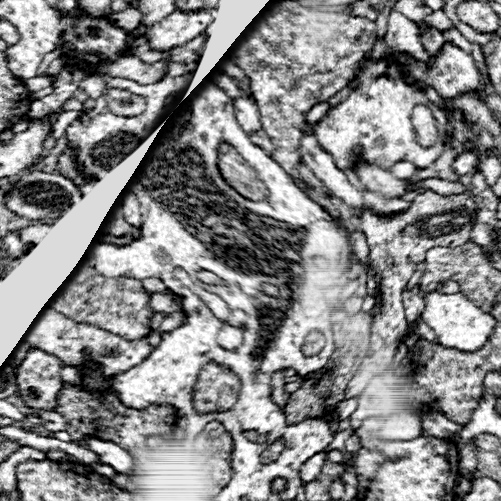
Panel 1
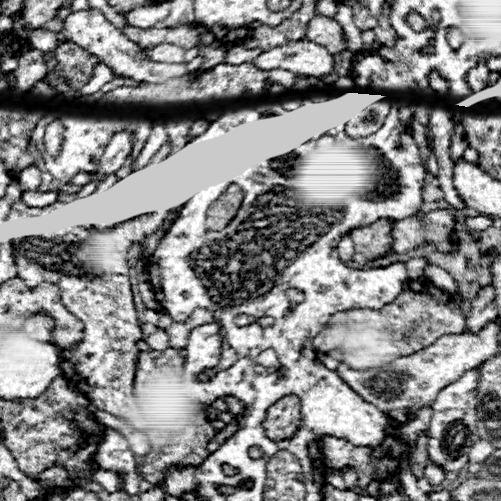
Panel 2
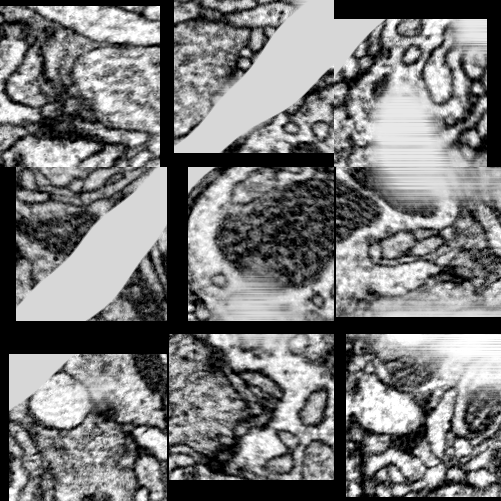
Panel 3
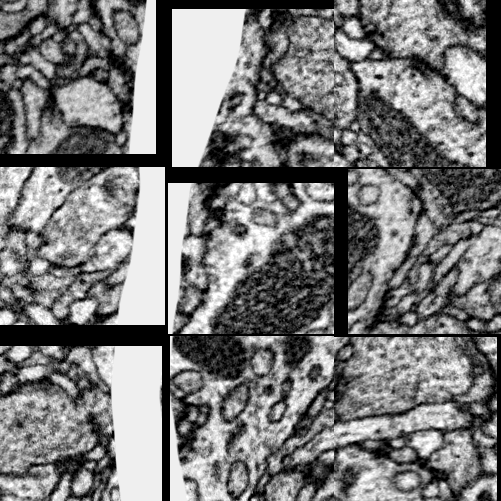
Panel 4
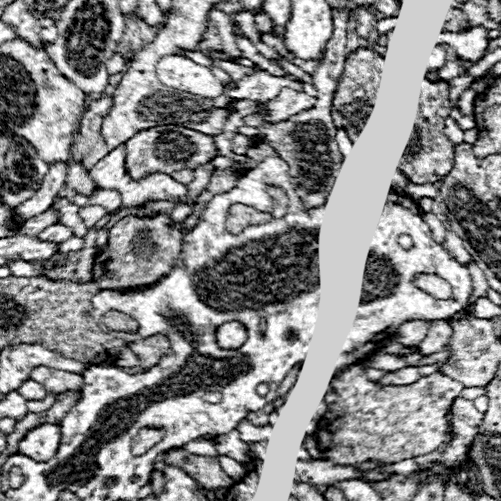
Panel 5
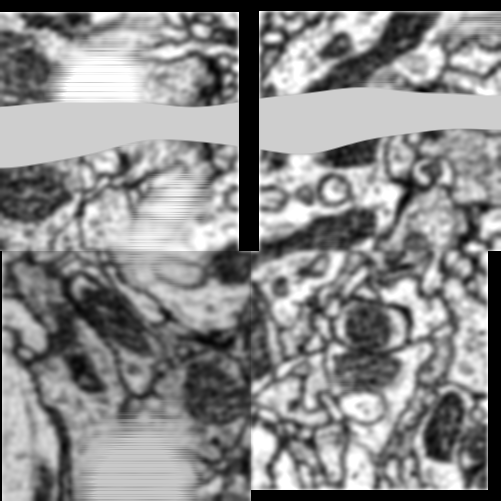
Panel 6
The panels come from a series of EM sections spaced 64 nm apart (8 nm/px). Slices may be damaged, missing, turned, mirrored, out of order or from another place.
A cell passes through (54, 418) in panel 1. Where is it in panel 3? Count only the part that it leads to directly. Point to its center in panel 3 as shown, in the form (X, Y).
(461, 450)

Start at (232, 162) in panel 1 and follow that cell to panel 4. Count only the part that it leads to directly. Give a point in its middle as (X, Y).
(354, 295)

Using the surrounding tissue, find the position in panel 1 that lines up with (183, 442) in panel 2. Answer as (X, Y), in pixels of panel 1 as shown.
(312, 404)

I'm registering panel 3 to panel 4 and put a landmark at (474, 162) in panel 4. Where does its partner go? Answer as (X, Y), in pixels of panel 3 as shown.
(52, 248)

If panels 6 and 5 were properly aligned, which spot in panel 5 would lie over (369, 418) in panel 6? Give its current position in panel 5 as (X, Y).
(176, 64)

